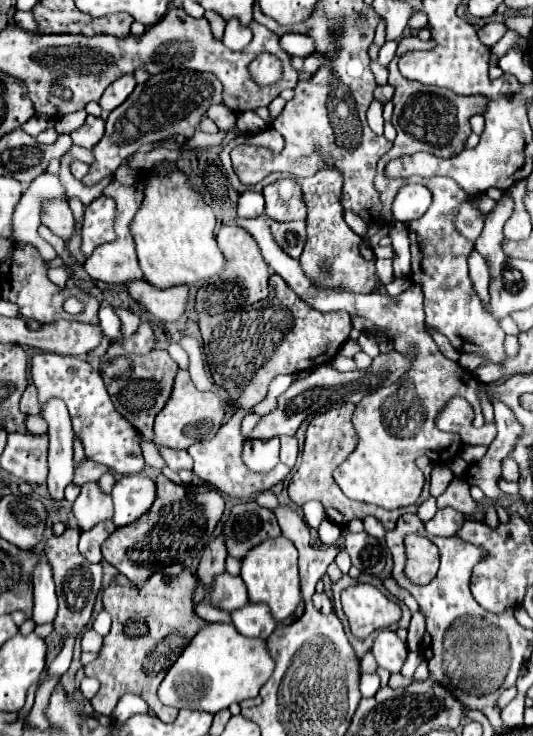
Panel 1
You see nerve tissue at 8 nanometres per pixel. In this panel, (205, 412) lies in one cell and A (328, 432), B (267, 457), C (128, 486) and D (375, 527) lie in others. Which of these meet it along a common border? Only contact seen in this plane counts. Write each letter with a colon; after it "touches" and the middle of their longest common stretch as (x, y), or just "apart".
A: apart
B: apart
C: apart
D: apart

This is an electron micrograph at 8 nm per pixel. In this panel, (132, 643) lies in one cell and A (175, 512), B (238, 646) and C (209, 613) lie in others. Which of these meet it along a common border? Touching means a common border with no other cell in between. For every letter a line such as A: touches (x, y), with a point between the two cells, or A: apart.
A: touches (158, 571)
B: touches (171, 667)
C: touches (198, 615)

